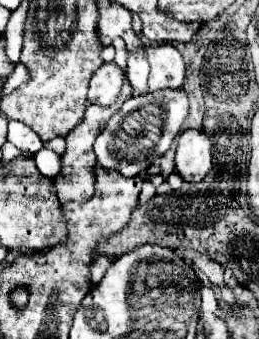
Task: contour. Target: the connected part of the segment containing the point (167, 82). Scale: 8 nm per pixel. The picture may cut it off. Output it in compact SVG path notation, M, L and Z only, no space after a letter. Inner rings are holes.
M139 37L135 41L125 41L129 53L137 53L139 49L147 55L147 61L151 65L149 73L149 91L157 91L163 87L181 87L185 79L185 63L181 53L169 45L145 45L139 43Z

